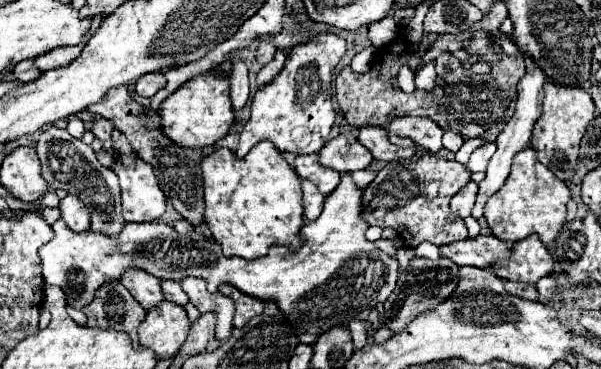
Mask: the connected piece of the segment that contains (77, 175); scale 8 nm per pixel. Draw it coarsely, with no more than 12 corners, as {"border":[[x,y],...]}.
{"border":[[66,129],[36,143],[42,177],[80,197],[92,231],[118,235],[118,177]]}

